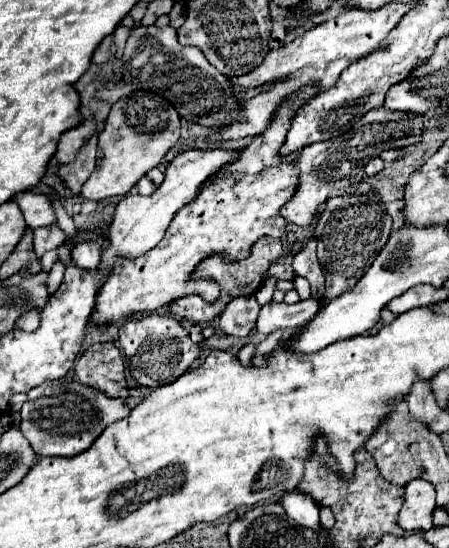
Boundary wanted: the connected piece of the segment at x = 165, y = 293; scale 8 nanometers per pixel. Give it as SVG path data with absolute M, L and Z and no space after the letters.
M291 96L291 100L279 108L275 124L271 124L271 128L243 148L233 164L227 164L227 168L221 168L201 184L197 196L173 216L163 240L155 248L151 248L145 256L115 264L113 274L97 294L97 304L89 318L91 324L105 326L137 312L155 312L157 308L163 308L171 300L185 294L199 294L207 298L207 302L217 300L219 286L215 282L189 280L189 274L203 258L223 254L231 262L243 260L249 256L251 244L261 236L281 238L285 234L287 222L281 218L279 208L287 202L287 198L293 196L297 176L293 166L295 158L279 158L279 148L283 146L293 114L295 96Z

